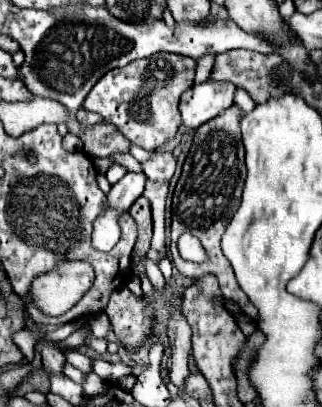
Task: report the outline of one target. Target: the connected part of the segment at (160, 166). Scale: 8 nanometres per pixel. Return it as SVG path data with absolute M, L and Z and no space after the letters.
M156 150L154 152L154 160L142 164L144 168L144 174L154 180L154 182L168 182L174 174L174 168L176 168L176 158L172 156L172 152L160 152Z

